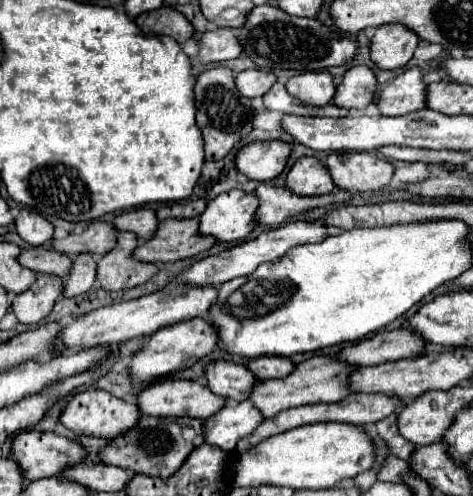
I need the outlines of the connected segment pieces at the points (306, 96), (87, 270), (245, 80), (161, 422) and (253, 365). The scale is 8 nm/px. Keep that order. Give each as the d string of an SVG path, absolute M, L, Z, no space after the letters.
M306 72L306 74L292 76L286 88L294 98L298 98L304 104L308 102L310 106L326 106L326 104L312 104L312 102L330 102L336 92L336 84L330 72Z
M80 254L72 262L70 274L64 278L64 292L62 296L74 298L78 294L88 292L96 282L96 262L90 254Z
M244 70L236 76L236 88L248 98L264 96L274 82L276 76L268 70Z
M142 416L138 426L130 432L112 438L106 448L102 448L102 460L112 466L130 468L136 474L146 474L154 478L170 478L188 454L204 444L204 422L196 418L152 418Z
M256 358L248 362L248 368L258 376L258 378L284 378L294 370L294 362L290 358Z

